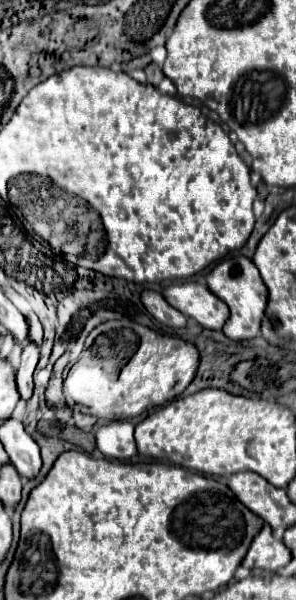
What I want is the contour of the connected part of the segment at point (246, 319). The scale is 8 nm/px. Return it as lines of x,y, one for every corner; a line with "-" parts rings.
244,256
224,258
206,274
206,286
210,288
210,292
214,292
214,296
218,296
230,308
230,318
222,330
226,338
240,342
260,334
260,320
266,308
266,286
262,284
260,272
258,268
254,268
252,260

